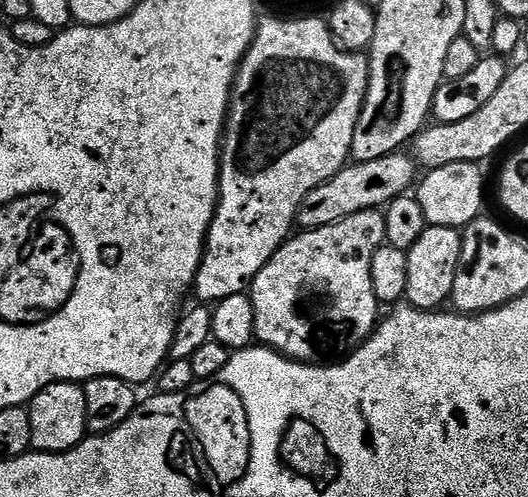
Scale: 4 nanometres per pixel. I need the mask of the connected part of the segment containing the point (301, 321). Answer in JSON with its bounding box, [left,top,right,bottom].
[250,209,386,365]

